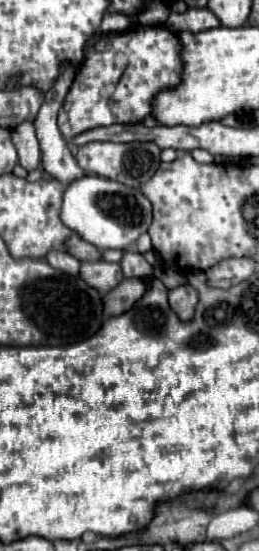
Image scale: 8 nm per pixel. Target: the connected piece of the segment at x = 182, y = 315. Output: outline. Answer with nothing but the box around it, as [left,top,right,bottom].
[169,288,199,322]

